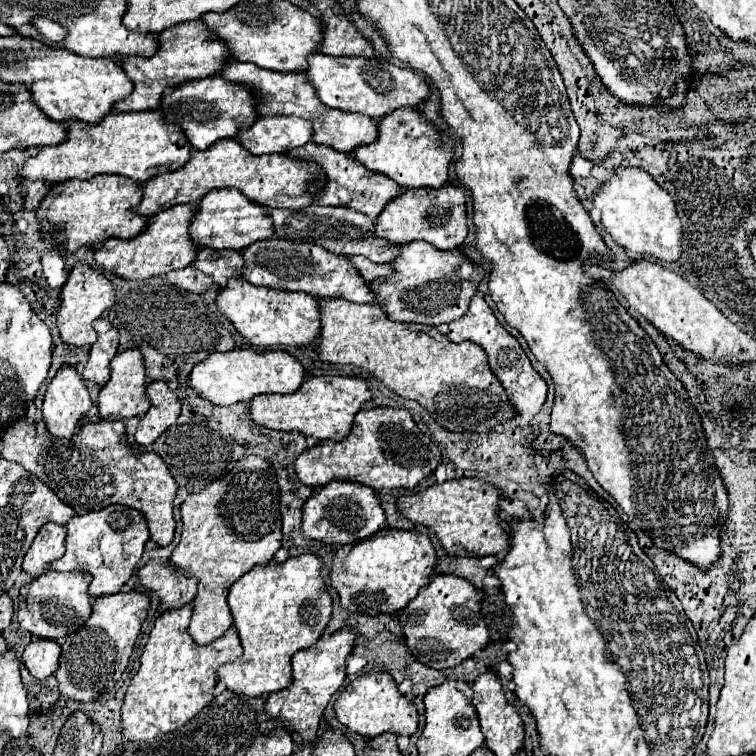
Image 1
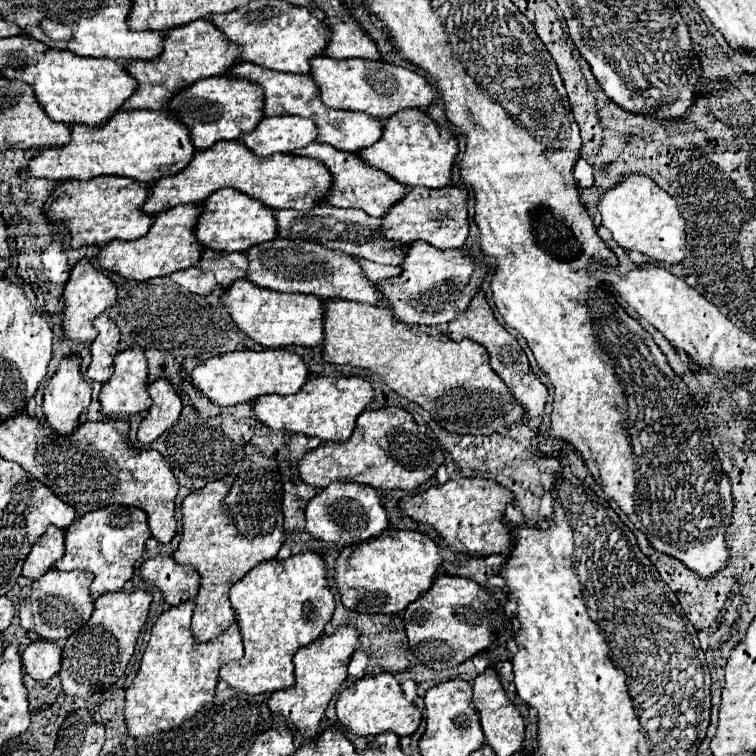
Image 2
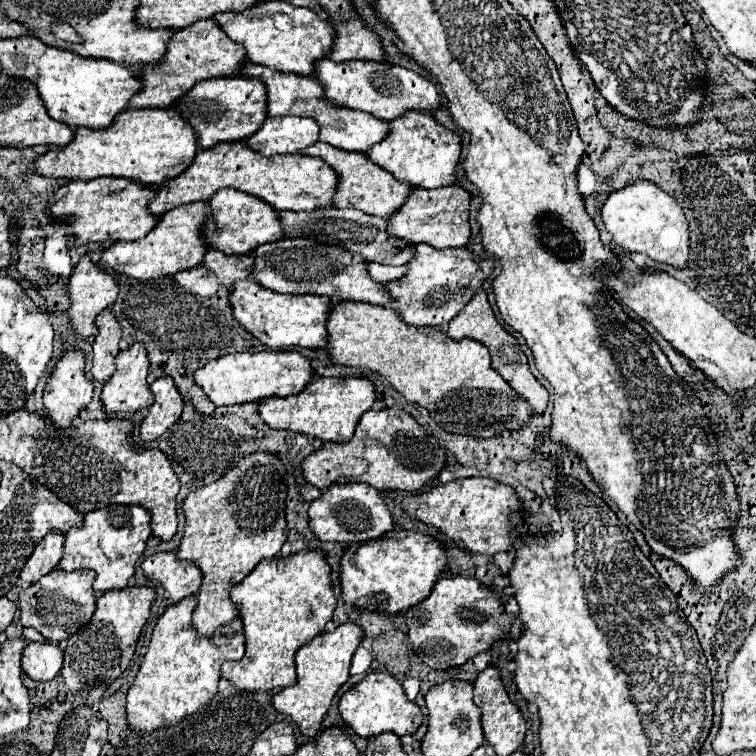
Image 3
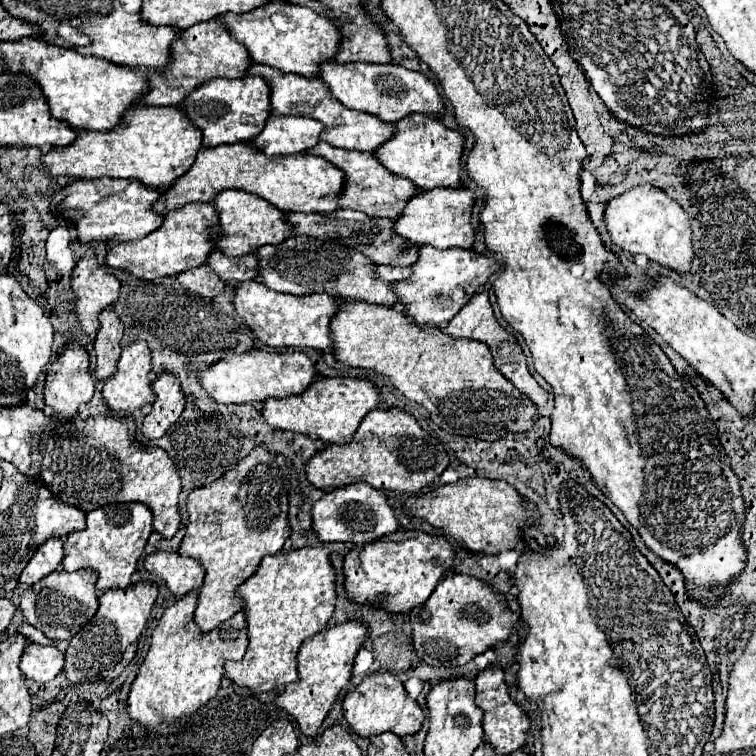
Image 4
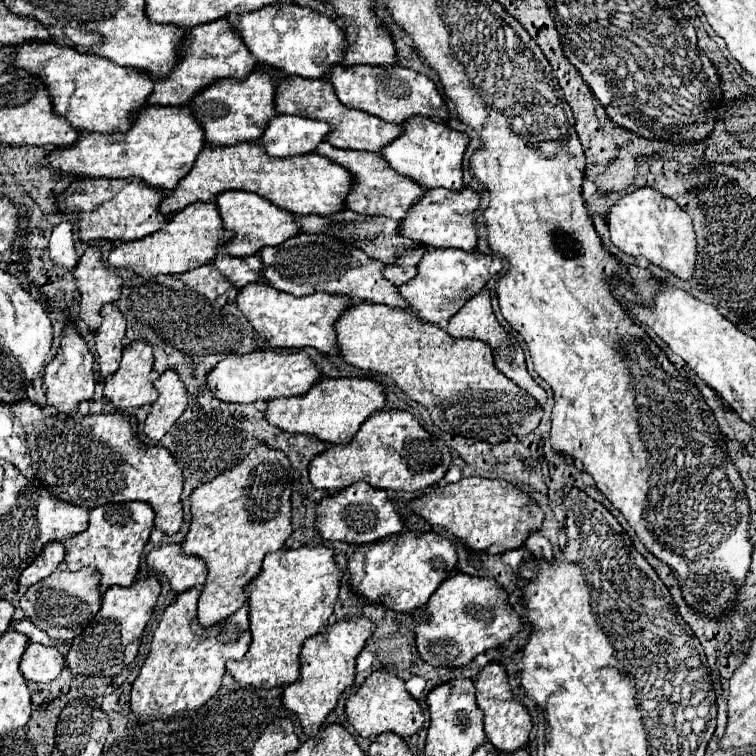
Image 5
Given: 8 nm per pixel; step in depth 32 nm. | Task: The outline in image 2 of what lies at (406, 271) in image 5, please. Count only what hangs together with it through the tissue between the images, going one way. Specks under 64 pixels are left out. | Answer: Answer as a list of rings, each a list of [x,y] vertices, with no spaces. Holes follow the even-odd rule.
[[[360,258],[360,266],[364,268],[364,274],[368,276],[368,280],[372,280],[372,282],[382,282],[392,276],[400,276],[400,272],[402,272],[400,266],[382,266],[382,264],[364,260],[364,258]]]

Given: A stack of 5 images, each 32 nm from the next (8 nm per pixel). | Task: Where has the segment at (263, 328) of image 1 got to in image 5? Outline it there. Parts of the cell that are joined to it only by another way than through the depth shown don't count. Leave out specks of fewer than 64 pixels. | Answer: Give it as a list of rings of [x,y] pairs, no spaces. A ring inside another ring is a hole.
[[[254,282],[240,290],[238,308],[254,326],[254,330],[278,348],[316,348],[320,352],[330,352],[330,346],[338,346],[334,324],[342,312],[352,306],[350,296],[332,296],[332,294],[310,294],[296,297],[274,290],[266,282]]]

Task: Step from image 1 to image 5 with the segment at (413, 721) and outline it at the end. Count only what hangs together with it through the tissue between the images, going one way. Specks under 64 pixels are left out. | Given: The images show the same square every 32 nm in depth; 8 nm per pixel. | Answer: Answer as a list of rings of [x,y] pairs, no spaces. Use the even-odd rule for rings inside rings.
[[[386,670],[372,672],[372,676],[348,698],[346,714],[348,714],[348,722],[364,738],[378,736],[378,734],[390,732],[390,730],[396,732],[398,736],[406,738],[406,736],[412,736],[418,730],[422,730],[422,726],[424,726],[424,714],[422,714],[418,700],[414,700],[410,696],[410,692],[404,686],[404,680],[400,680],[396,674],[386,672]]]

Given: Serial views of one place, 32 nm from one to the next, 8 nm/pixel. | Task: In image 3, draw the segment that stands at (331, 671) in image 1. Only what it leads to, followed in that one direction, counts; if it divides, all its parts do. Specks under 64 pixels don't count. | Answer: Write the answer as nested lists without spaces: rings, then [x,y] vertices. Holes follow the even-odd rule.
[[[340,624],[330,632],[322,632],[316,638],[312,638],[310,642],[306,642],[298,654],[296,654],[296,672],[298,672],[298,680],[296,684],[284,688],[282,692],[278,692],[272,700],[274,708],[286,716],[290,716],[300,732],[308,738],[316,736],[320,730],[320,724],[334,700],[334,696],[338,694],[338,690],[348,682],[350,676],[350,664],[352,664],[352,656],[358,648],[358,644],[364,638],[364,630],[356,624]]]

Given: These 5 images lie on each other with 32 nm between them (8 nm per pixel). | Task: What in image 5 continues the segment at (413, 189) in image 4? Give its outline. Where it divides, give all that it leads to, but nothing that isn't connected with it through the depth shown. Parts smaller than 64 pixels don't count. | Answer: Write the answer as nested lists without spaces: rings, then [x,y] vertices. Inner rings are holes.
[[[324,142],[318,146],[316,150],[320,156],[326,156],[328,160],[348,168],[356,178],[356,186],[352,188],[346,204],[350,210],[360,212],[364,216],[388,216],[394,220],[402,220],[408,212],[408,208],[412,204],[416,204],[414,200],[420,200],[420,196],[426,192],[420,184],[416,184],[412,178],[408,176],[400,176],[394,168],[388,166],[388,162],[382,160],[380,152],[372,154],[372,152],[356,152],[356,150],[340,150],[334,148],[332,144]]]

